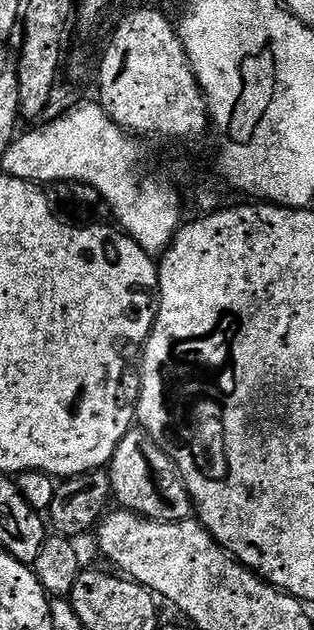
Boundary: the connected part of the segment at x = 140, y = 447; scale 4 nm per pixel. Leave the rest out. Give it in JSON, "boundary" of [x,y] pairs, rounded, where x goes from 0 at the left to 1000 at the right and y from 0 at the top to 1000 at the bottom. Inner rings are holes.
{"boundary":[[[417,681],[392,694],[344,748],[363,752],[357,773],[376,786],[382,798],[414,798],[414,813],[430,819],[455,817],[465,827],[497,830],[576,830],[599,817],[599,811],[592,811],[592,798],[599,805],[596,787],[589,784],[580,784],[583,787],[525,786],[513,770],[503,768],[500,757],[490,756],[490,735],[519,733],[525,737],[532,729],[529,717],[490,702],[481,690],[468,690],[449,681]]]}

